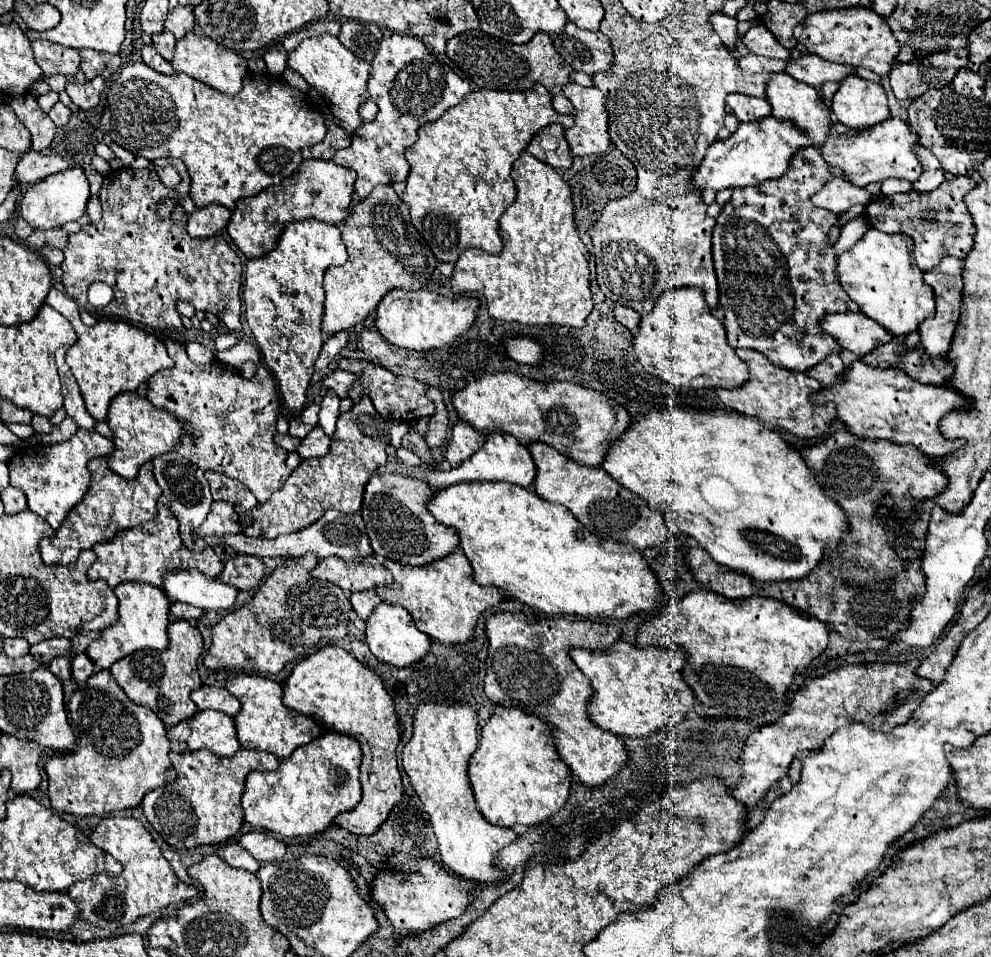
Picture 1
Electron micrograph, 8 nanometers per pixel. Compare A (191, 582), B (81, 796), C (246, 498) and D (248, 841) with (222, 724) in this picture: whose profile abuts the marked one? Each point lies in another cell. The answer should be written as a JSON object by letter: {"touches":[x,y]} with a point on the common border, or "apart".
{"A":"apart","B":{"touches":[176,740]},"C":"apart","D":"apart"}

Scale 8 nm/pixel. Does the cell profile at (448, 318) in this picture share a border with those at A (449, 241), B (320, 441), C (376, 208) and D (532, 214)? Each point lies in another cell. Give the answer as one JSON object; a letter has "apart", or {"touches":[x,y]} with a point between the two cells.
{"A":"apart","B":"apart","C":{"touches":[398,287]},"D":{"touches":[469,295]}}

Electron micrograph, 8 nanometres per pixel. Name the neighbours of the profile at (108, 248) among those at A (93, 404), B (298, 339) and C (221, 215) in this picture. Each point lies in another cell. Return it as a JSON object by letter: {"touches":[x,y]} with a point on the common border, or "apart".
{"A":{"touches":[127,322]},"B":{"touches":[243,272]},"C":{"touches":[196,237]}}

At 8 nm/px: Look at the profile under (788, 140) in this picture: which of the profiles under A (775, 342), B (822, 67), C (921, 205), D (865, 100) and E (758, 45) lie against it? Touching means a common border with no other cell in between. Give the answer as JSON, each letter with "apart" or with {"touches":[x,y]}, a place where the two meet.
{"A":{"touches":[767,179]},"B":"apart","C":"apart","D":"apart","E":"apart"}

